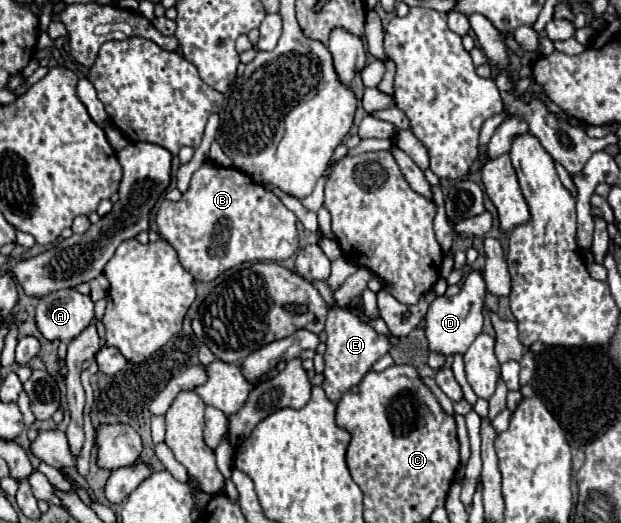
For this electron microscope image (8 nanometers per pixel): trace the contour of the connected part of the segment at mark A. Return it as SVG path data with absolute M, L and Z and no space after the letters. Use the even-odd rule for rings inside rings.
M61 289L41 297L35 315L37 327L49 341L71 341L93 321L93 301L75 289Z

